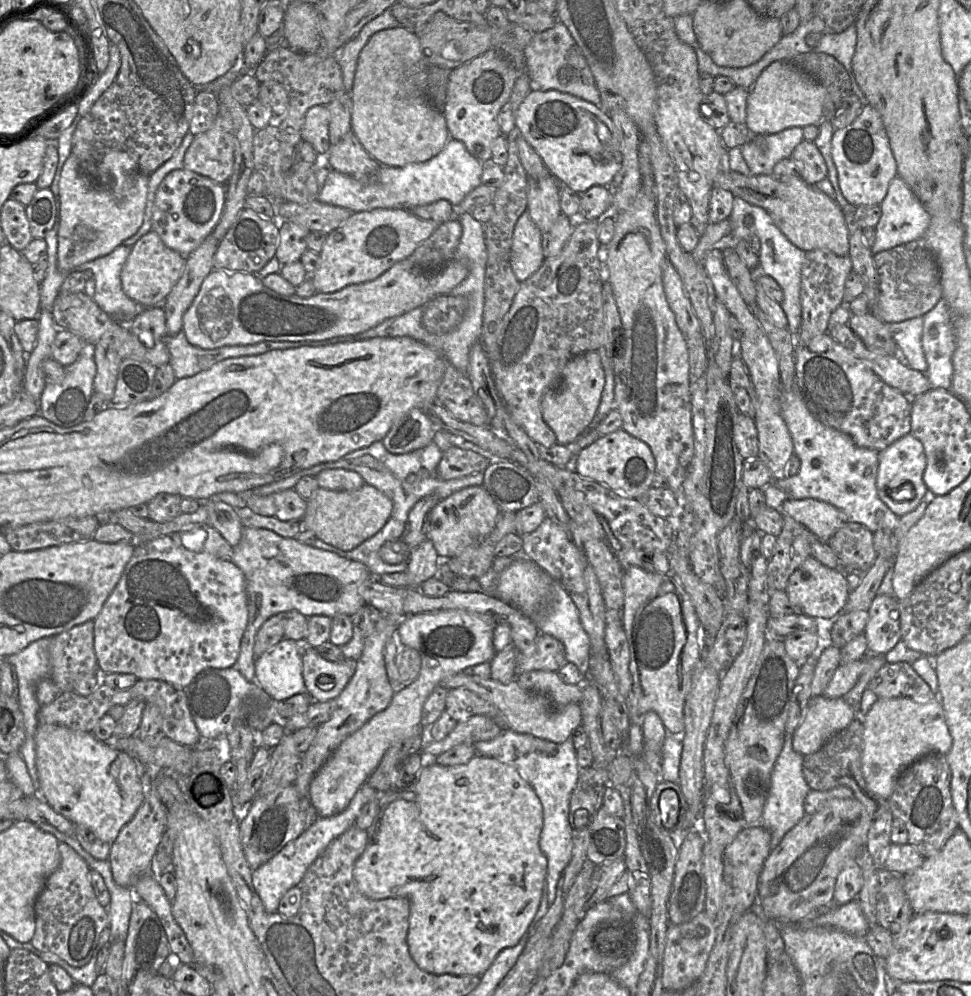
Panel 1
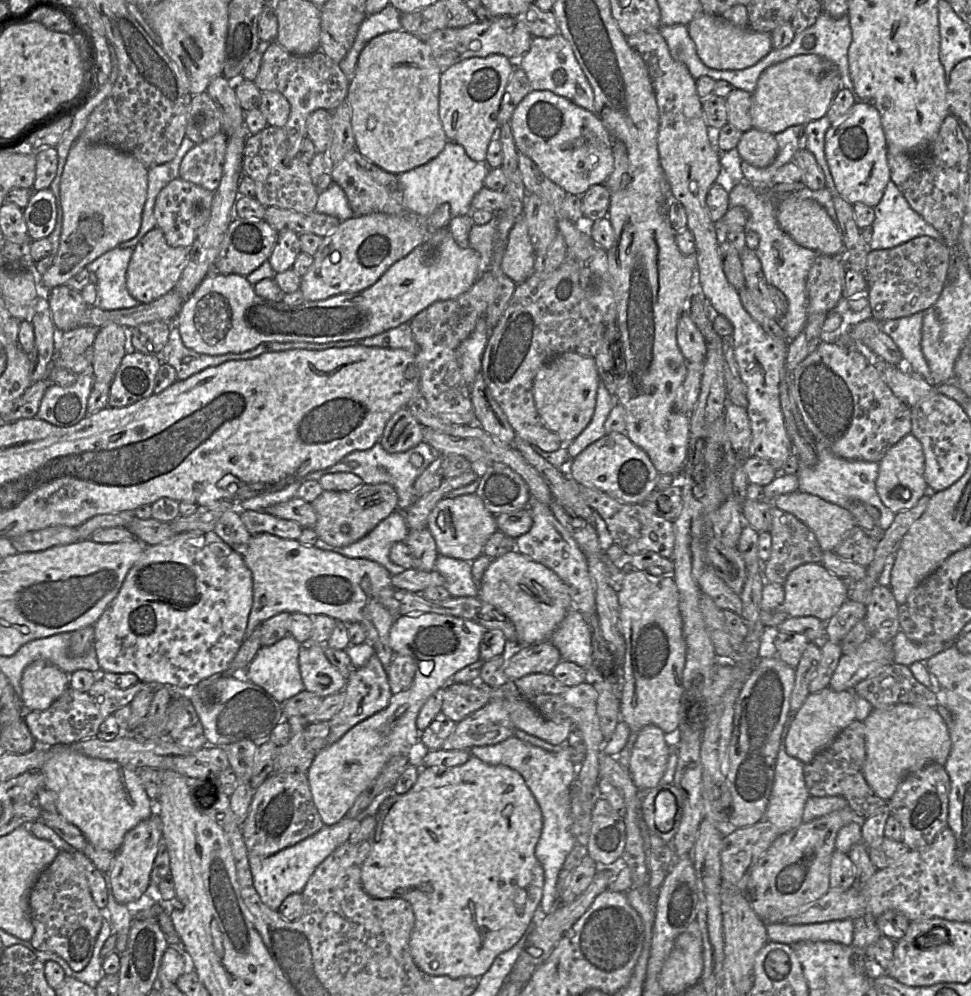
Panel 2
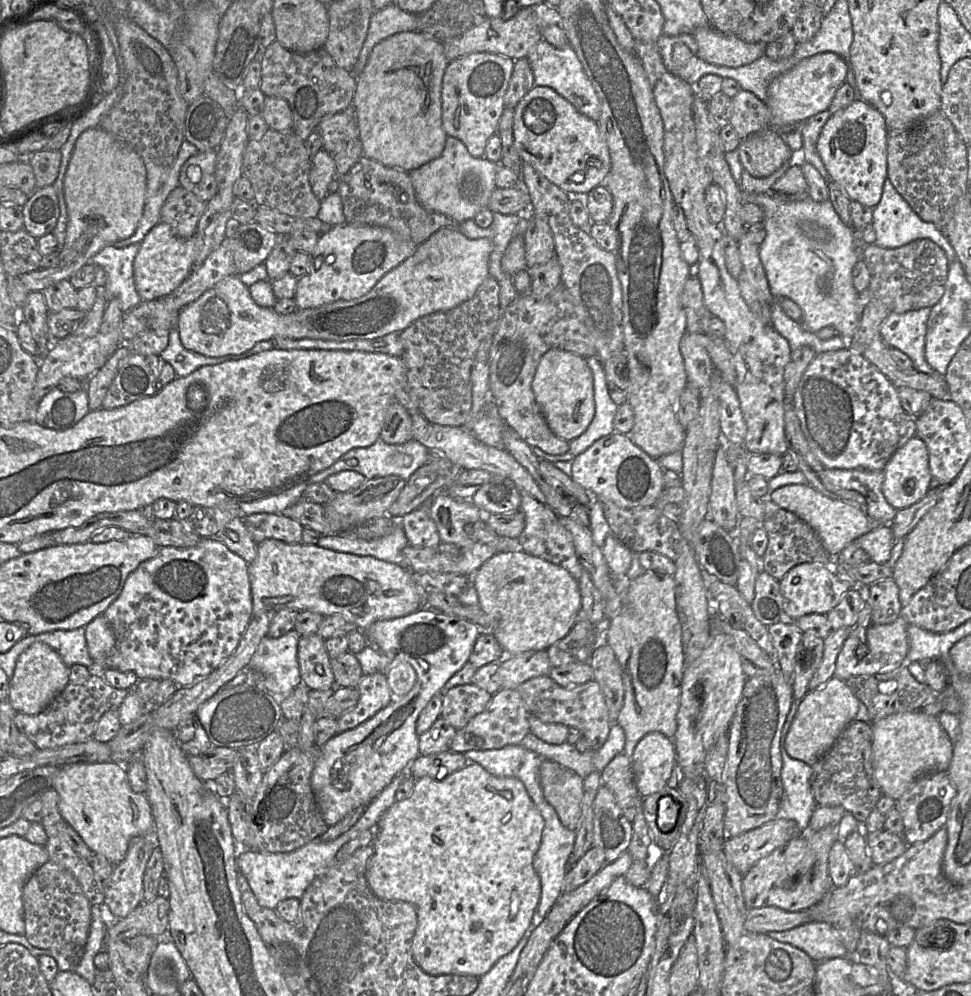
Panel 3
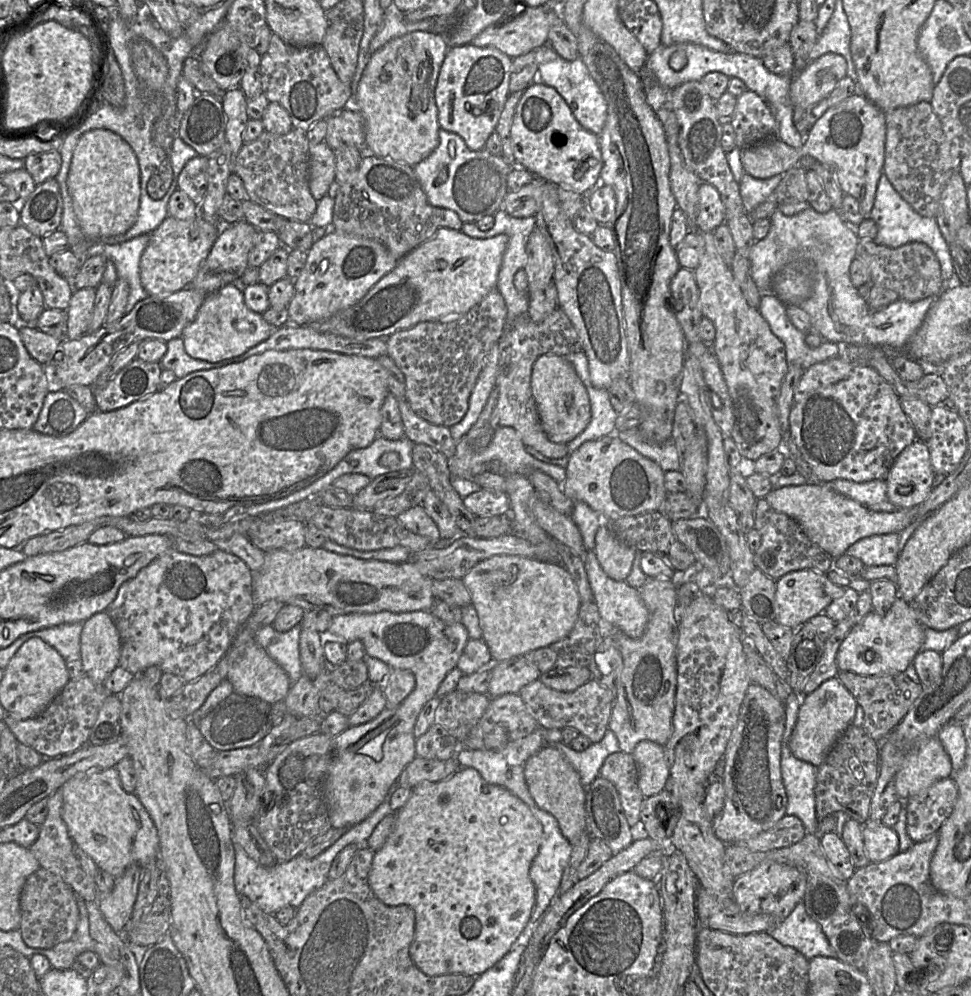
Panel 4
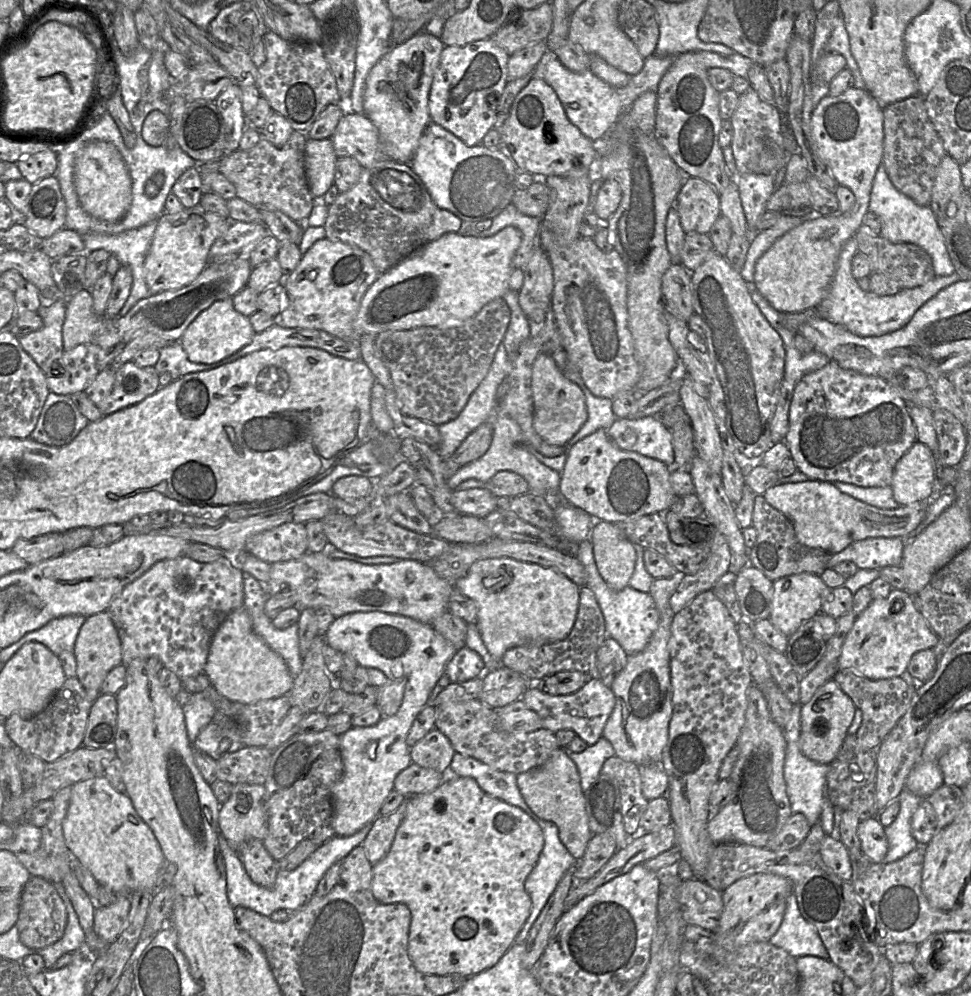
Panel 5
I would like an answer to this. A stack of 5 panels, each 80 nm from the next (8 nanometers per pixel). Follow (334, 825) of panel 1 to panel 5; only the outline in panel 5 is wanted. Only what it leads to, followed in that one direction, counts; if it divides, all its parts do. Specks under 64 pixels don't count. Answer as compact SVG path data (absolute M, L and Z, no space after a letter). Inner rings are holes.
M372 823L367 824L361 830L348 837L334 836L323 843L304 862L290 872L279 872L272 887L266 888L255 884L247 874L239 857L238 851L231 848L226 839L219 835L222 854L226 859L226 890L231 906L245 907L259 914L270 917L274 912L285 909L290 913L297 911L305 905L314 895L318 883L336 862L342 861L354 848L361 846Z

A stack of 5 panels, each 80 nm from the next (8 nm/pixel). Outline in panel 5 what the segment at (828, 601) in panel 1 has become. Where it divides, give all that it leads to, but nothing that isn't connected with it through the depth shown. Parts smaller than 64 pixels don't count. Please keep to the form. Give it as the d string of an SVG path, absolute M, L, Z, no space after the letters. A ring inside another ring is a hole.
M799 573L784 576L773 581L773 597L769 620L783 634L790 636L804 622L813 619L821 610L824 599L831 589L824 583L820 575Z

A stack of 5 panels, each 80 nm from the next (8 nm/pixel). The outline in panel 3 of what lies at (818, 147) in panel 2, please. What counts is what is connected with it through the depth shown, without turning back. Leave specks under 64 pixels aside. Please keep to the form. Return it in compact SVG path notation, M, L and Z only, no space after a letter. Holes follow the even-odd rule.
M825 110L810 117L802 123L795 123L796 125L801 125L801 134L804 145L803 161L812 164L826 181L832 179L817 151L817 140L819 138L823 126L825 125L830 116L830 111Z

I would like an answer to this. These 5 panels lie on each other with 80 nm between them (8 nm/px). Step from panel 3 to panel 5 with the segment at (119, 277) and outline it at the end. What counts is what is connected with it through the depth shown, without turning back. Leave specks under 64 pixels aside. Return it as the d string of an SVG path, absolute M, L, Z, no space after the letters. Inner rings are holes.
M157 220L118 234L86 233L82 235L86 252L104 249L115 255L121 265L128 266L132 271L130 294L119 312L120 317L125 316L139 300L151 295L145 280L144 263L156 226Z

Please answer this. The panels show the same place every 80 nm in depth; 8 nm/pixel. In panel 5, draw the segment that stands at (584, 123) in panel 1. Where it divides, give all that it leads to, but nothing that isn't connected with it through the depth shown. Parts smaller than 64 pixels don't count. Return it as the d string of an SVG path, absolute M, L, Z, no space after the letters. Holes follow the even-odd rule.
M540 77L532 78L516 96L510 110L510 115L501 132L501 148L512 158L518 170L529 172L540 179L548 176L578 178L588 175L591 170L595 169L595 164L598 160L595 142L584 136L571 123L556 92ZM548 127L551 127L551 130L556 135L554 143L547 143L545 141L545 131Z

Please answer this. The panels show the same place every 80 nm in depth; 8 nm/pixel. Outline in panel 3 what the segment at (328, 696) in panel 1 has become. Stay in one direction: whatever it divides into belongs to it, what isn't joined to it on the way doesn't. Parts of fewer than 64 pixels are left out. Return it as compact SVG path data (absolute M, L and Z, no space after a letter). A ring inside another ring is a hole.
M318 634L300 636L297 654L301 683L308 689L328 690L336 687L324 639Z

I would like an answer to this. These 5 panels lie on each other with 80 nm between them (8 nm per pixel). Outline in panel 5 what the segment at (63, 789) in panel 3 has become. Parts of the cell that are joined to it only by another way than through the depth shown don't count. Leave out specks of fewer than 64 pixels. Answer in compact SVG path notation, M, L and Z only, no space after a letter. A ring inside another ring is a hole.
M104 775L72 785L72 794L63 820L63 835L71 853L86 867L99 885L116 895L131 895L136 891L156 891L156 883L166 860L160 845L150 829L135 810L127 794L116 791Z

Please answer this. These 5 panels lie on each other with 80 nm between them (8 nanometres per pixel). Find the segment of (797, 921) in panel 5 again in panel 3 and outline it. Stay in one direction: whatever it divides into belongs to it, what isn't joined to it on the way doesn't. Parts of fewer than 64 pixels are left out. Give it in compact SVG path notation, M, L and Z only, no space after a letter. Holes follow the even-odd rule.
M810 921L785 931L768 933L779 942L791 944L805 951L814 962L848 957L838 929L825 922Z

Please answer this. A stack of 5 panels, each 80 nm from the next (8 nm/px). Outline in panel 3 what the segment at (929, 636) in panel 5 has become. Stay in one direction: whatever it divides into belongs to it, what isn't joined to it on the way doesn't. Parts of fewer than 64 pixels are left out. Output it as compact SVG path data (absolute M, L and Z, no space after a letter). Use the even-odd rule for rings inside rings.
M899 616L891 624L871 624L863 636L847 637L836 660L835 677L845 681L852 676L874 675L902 666L909 651L908 626Z

